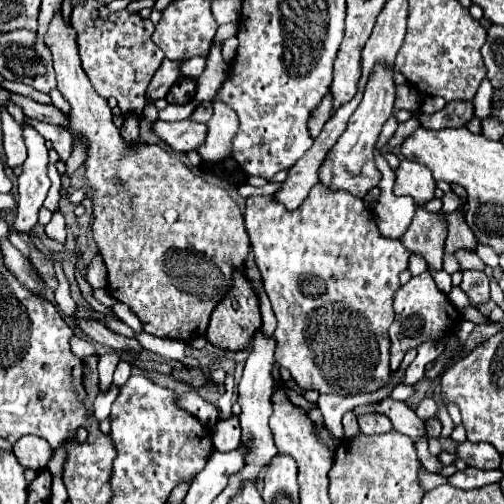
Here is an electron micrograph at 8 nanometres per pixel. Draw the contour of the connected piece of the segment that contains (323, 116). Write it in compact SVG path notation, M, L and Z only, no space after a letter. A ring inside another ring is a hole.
M327 95L327 97L321 101L321 107L319 107L317 111L313 111L313 115L311 115L311 119L309 119L309 133L311 133L313 139L321 133L325 121L329 119L329 115L331 115L329 111L331 111L331 95Z

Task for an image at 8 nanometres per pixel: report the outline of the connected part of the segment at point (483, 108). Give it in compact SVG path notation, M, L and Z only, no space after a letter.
M485 79L477 91L477 95L473 97L473 115L479 119L485 119L491 115L491 95L493 95L493 87L489 83L489 79Z

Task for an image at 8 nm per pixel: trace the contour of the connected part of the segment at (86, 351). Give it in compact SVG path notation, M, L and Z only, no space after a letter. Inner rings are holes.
M73 337L73 339L71 339L71 347L73 347L73 353L75 353L77 357L81 357L81 359L85 359L85 357L89 357L89 355L97 355L95 347L93 347L87 339L83 339L83 337Z

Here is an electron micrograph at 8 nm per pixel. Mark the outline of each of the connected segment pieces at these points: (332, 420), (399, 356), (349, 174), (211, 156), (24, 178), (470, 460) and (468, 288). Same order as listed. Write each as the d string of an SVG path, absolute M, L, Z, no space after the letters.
M387 385L381 387L379 391L373 393L365 393L365 395L353 395L353 397L341 397L335 394L322 394L317 401L317 407L323 413L325 427L331 427L331 435L337 439L344 439L344 430L342 426L343 413L353 411L357 405L363 403L377 403L383 401L385 397L389 397L389 393L393 391L395 385Z
M421 273L417 277L411 277L409 283L401 285L393 297L393 309L395 309L395 321L389 327L391 373L399 369L407 349L419 347L425 339L443 335L451 325L457 325L461 321L457 309L449 303L447 295L437 289L431 273Z
M377 63L369 75L369 83L365 85L363 99L347 123L345 133L341 135L341 139L337 139L337 143L327 153L323 165L319 167L319 183L323 187L327 187L329 191L343 189L343 191L349 191L351 195L363 197L381 181L381 173L377 171L373 151L375 151L379 133L383 129L383 123L393 113L393 103L395 103L393 69L385 67L383 63Z
M221 99L213 101L213 109L215 109L215 113L209 121L207 139L205 139L203 147L199 147L199 155L205 161L221 161L225 157L229 157L231 155L231 139L237 133L235 111Z
M33 125L23 127L23 139L29 155L23 163L23 173L19 175L19 201L13 221L15 233L29 233L35 227L37 213L51 187L51 181L47 177L49 157L45 139L35 131Z
M469 441L459 443L457 457L461 457L469 467L477 467L485 471L497 469L501 463L501 455L489 443L469 443Z
M463 271L463 281L459 287L467 293L473 307L481 307L489 303L489 283L491 279L483 271Z

